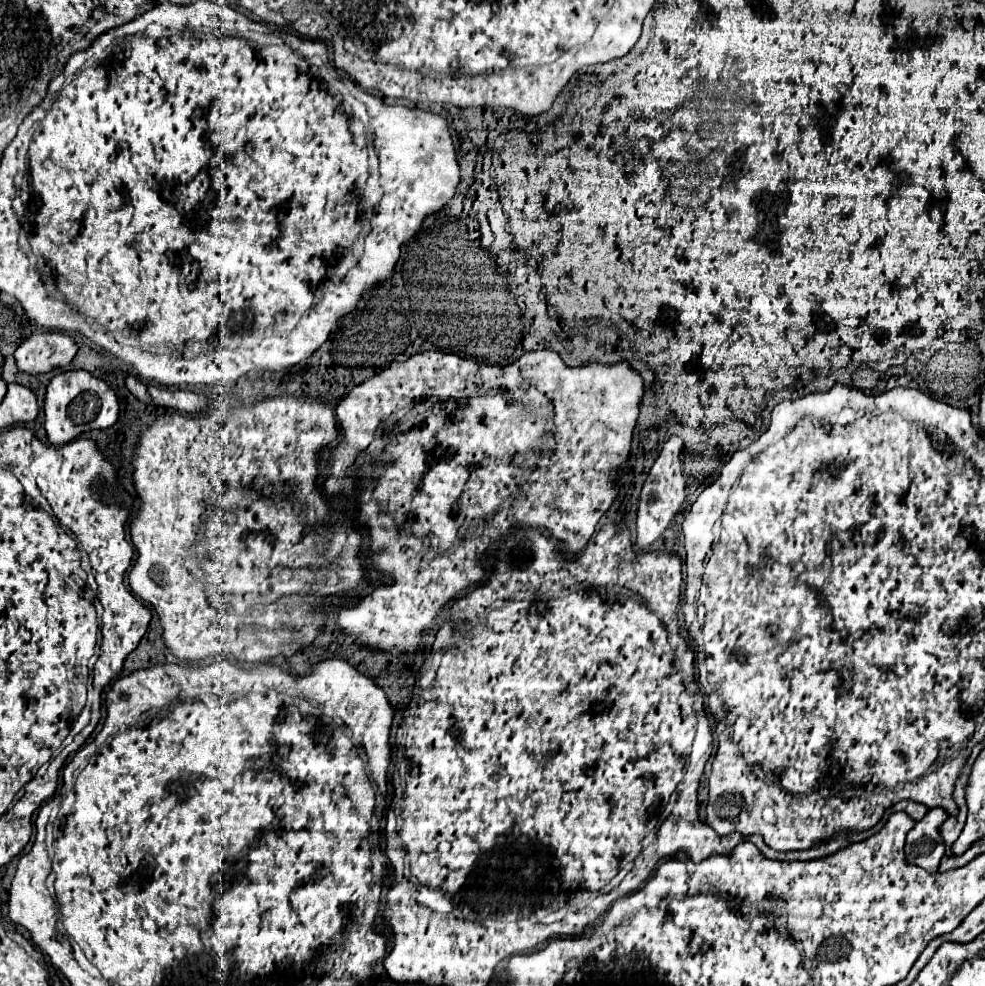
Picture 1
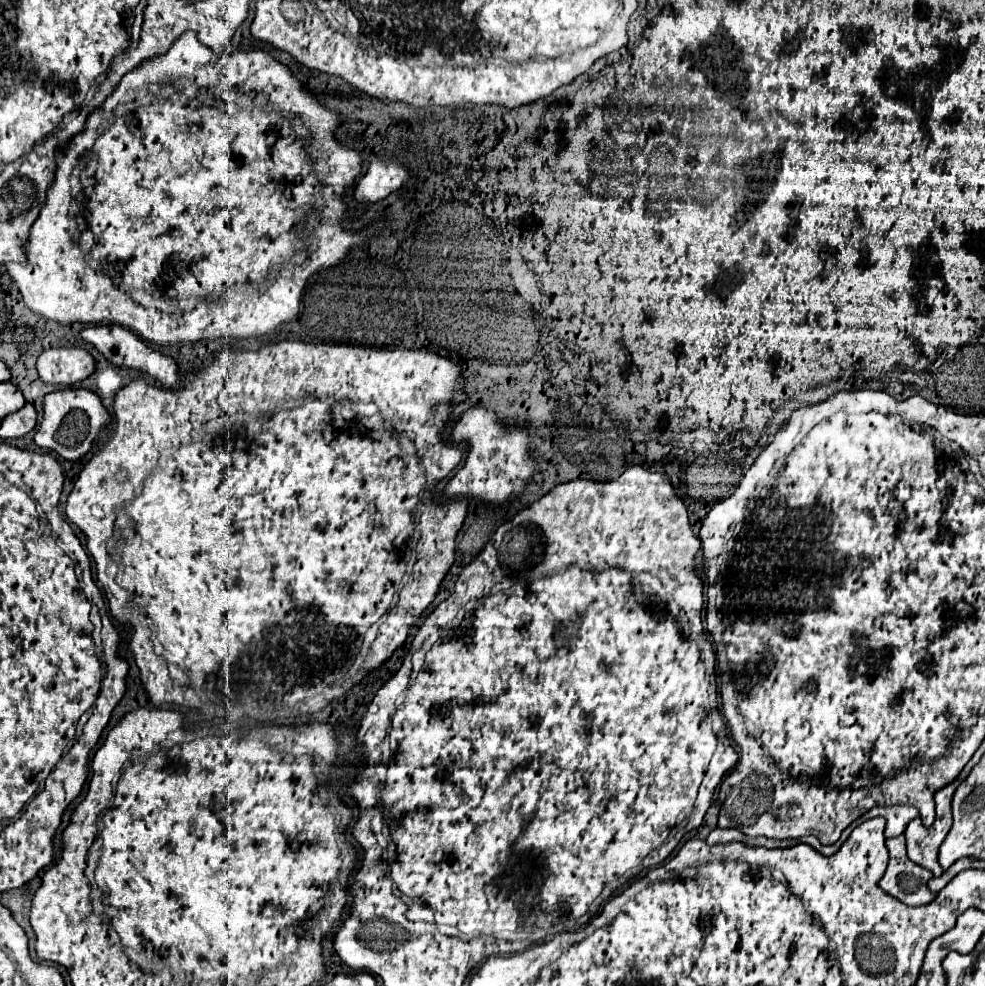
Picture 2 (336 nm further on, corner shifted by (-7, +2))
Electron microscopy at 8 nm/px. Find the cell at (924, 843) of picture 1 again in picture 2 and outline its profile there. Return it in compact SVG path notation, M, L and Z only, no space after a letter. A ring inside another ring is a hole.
M904 835L888 839L886 845L890 851L890 863L884 877L880 879L880 887L888 895L900 899L902 903L910 903L910 905L930 903L936 897L926 887L928 881L932 879L932 873L908 859Z

